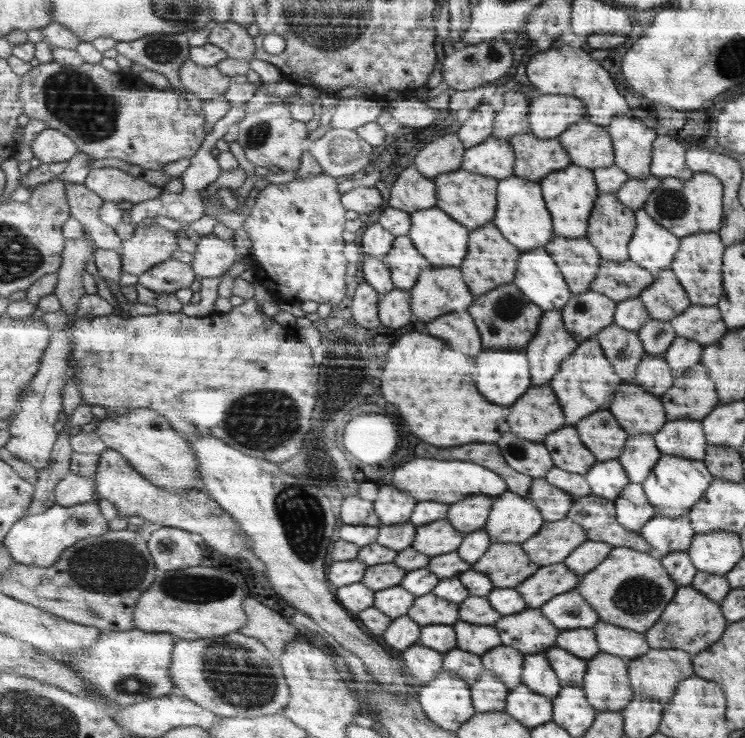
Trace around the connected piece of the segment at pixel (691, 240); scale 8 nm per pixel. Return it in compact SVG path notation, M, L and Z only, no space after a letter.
M699 233L684 238L684 248L680 248L680 256L676 256L676 264L670 269L687 291L691 304L704 306L717 305L722 298L723 286L723 254L725 244L718 233Z

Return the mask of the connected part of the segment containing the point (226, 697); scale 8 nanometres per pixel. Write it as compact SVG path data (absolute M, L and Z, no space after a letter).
M239 631L196 640L177 639L170 670L177 694L222 718L257 718L278 714L287 707L291 699L289 685L278 659L262 641L244 636Z

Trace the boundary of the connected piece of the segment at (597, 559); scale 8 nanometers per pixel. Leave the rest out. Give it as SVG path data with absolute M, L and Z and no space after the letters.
M587 540L586 543L580 544L572 554L563 560L563 563L572 570L572 572L579 573L581 576L586 575L587 572L595 570L611 551L614 550L612 544L604 541L596 542Z

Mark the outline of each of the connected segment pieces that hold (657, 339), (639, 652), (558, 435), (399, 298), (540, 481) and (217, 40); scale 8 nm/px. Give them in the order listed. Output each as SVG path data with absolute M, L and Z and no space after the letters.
M650 319L640 330L640 343L643 345L646 354L663 355L672 345L677 334L669 321Z
M602 621L596 623L592 630L602 653L620 656L629 661L646 655L651 650L644 633Z
M573 426L559 428L541 442L548 449L554 466L562 470L583 475L598 461Z
M394 287L379 299L379 320L382 326L402 328L410 322L410 291Z
M544 477L532 479L527 496L535 508L543 514L545 522L563 519L574 501L564 490L548 484Z
M232 21L212 24L210 28L208 42L222 48L228 58L248 60L249 63L254 59L255 44L247 28Z

